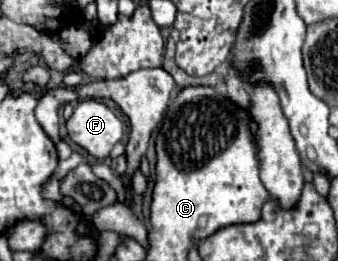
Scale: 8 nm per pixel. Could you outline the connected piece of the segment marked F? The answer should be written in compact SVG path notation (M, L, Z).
M83 99L67 121L71 139L81 145L91 157L105 159L113 145L123 137L121 119L101 101Z

